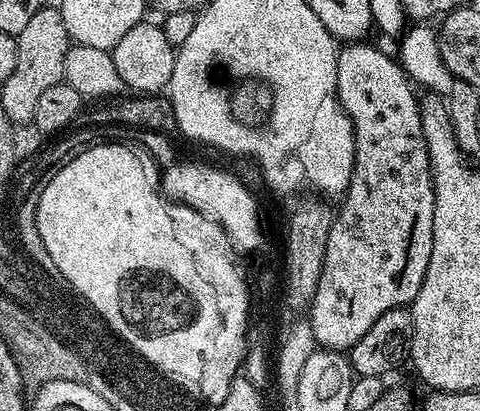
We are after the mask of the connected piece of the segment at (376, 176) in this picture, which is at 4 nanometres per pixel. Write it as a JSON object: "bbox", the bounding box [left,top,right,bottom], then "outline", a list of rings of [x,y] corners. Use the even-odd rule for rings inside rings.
{"bbox":[308,43,434,351],"outline":[[[346,43],[339,48],[338,62],[336,63],[336,91],[338,101],[342,109],[350,116],[350,122],[354,128],[354,170],[350,176],[350,186],[347,187],[344,196],[341,198],[338,211],[333,214],[328,231],[328,243],[324,247],[324,263],[320,271],[320,283],[316,283],[316,295],[308,306],[308,318],[312,327],[312,335],[315,342],[324,349],[337,349],[349,351],[358,342],[372,323],[384,315],[389,309],[400,309],[409,306],[420,291],[420,283],[424,283],[424,271],[428,271],[428,259],[432,255],[432,215],[434,214],[434,184],[430,174],[430,156],[424,139],[424,131],[420,123],[420,111],[418,110],[419,96],[414,95],[416,91],[401,64],[393,56],[381,53],[374,45],[367,43]]]}

